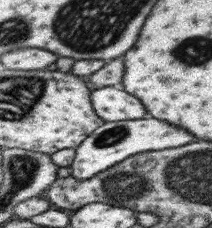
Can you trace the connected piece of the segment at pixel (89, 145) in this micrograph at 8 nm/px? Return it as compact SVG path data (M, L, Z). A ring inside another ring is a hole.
M127 120L119 122L107 122L96 128L79 146L76 148L76 155L74 156L70 175L72 177L87 180L92 176L119 164L127 157L151 151L151 150L165 150L165 148L177 148L177 146L185 146L189 142L193 142L195 136L191 136L189 132L167 124L163 120Z

